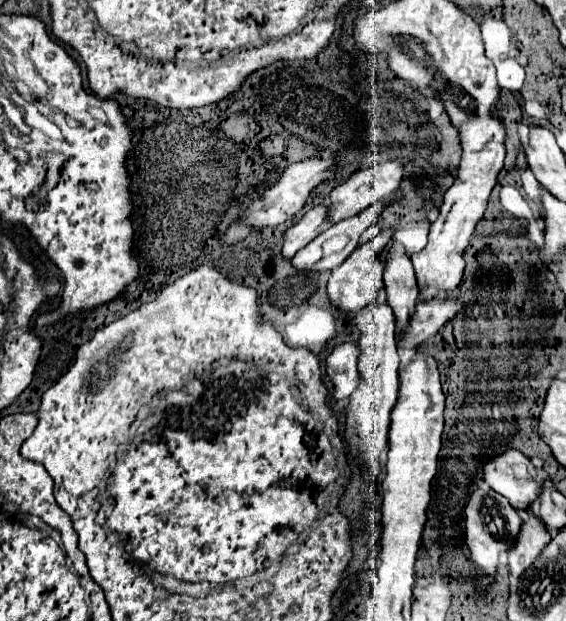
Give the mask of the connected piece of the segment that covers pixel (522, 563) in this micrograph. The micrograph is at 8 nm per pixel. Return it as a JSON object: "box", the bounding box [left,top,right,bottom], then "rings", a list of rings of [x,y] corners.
{"box":[508,512,550,578],"rings":[[[526,512],[524,524],[522,524],[522,538],[514,544],[514,550],[508,554],[510,572],[514,578],[520,578],[540,556],[540,552],[548,546],[550,534],[546,534],[546,526],[542,526],[540,518],[536,514]]]}

